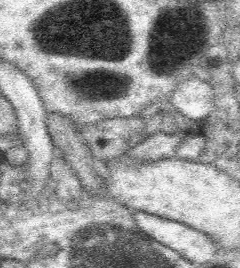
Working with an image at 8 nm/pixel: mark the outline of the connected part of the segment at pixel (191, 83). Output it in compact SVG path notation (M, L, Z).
M187 76L183 82L179 82L179 86L175 86L175 90L167 98L171 100L173 108L179 110L179 114L197 122L205 120L205 116L209 114L215 94L207 80L201 82L193 76Z

